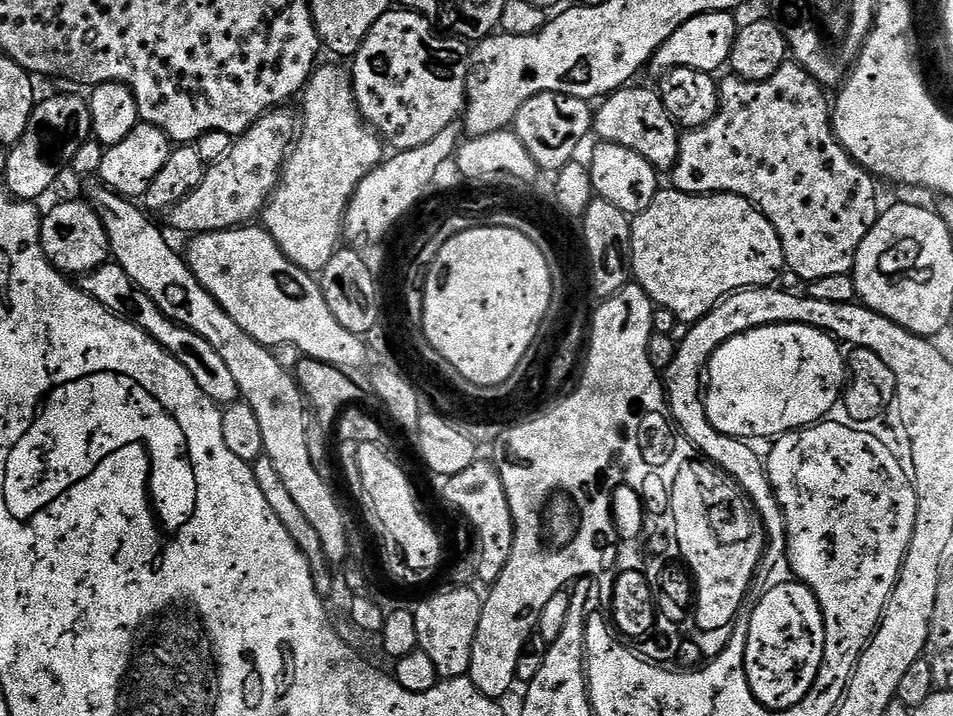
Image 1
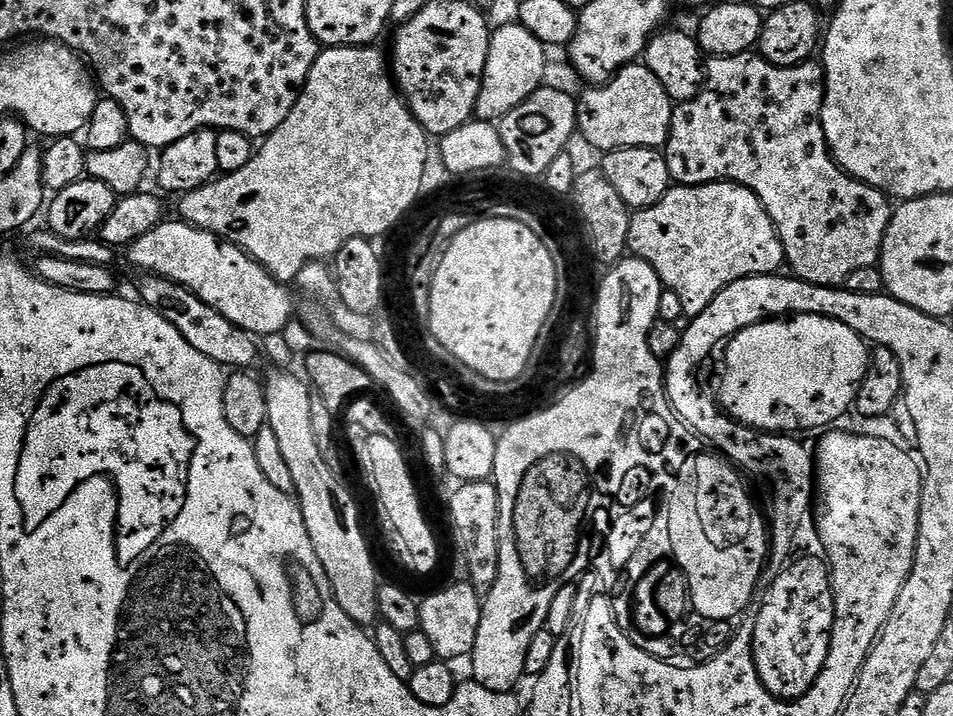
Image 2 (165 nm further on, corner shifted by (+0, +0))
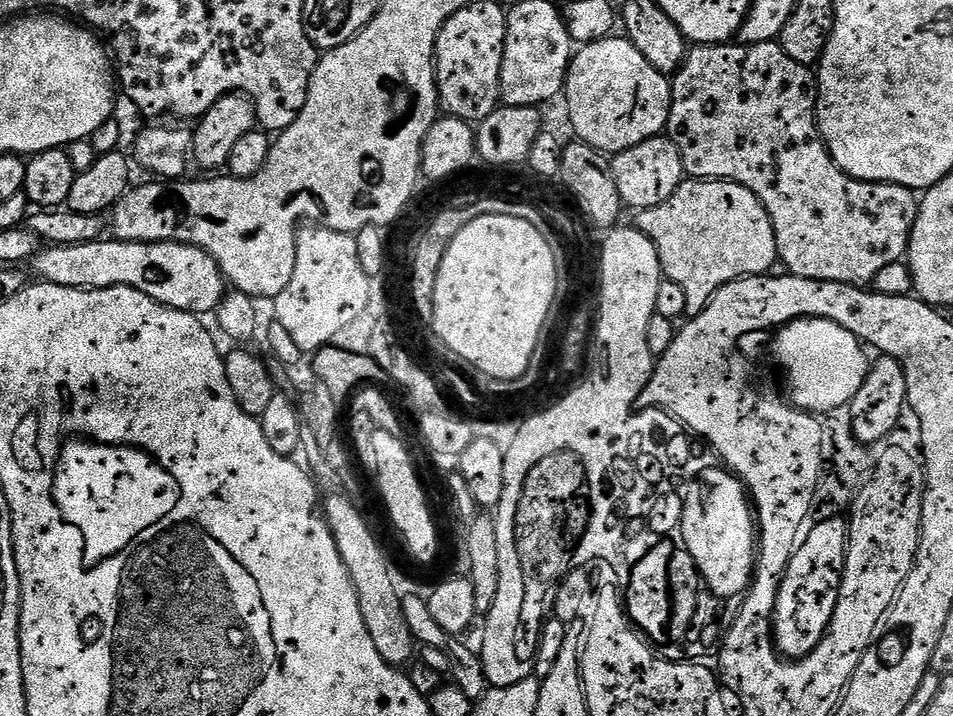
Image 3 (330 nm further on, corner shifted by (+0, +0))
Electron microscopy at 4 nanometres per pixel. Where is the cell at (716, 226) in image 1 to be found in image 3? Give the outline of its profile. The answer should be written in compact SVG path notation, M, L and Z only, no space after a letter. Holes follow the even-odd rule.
M688 178L658 206L639 209L635 227L652 239L658 250L661 273L682 286L686 292L687 315L702 314L712 296L722 287L746 276L762 276L777 267L776 235L772 219L760 199L746 186L733 180L698 180Z

